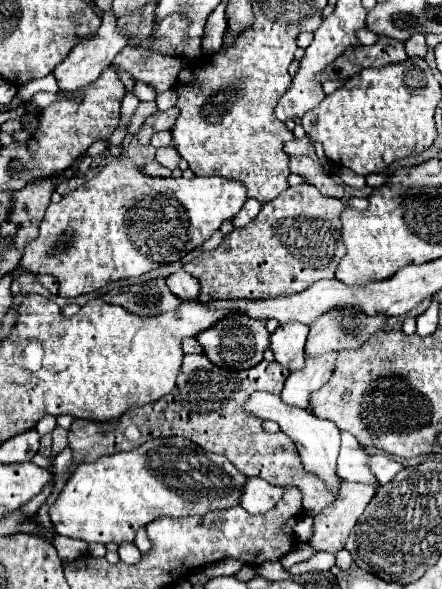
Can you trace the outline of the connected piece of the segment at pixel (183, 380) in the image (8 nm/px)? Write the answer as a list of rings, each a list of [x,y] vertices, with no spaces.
[[[299,322],[285,324],[271,334],[271,350],[275,362],[263,360],[261,364],[247,370],[227,370],[215,366],[205,354],[187,354],[177,376],[175,388],[157,402],[151,402],[141,408],[131,408],[121,418],[111,422],[91,422],[91,420],[73,420],[69,428],[69,448],[73,452],[73,460],[77,462],[95,462],[101,456],[111,456],[115,452],[133,450],[149,440],[161,436],[183,436],[203,450],[221,454],[229,458],[243,474],[259,476],[271,484],[279,486],[297,486],[305,494],[305,512],[307,516],[317,516],[327,504],[335,498],[327,496],[327,488],[317,476],[303,472],[303,464],[299,460],[295,444],[287,434],[269,434],[263,430],[263,420],[251,416],[243,410],[243,404],[249,400],[253,392],[265,390],[271,394],[279,394],[289,372],[287,368],[301,370],[305,366],[305,340],[309,328]]]

